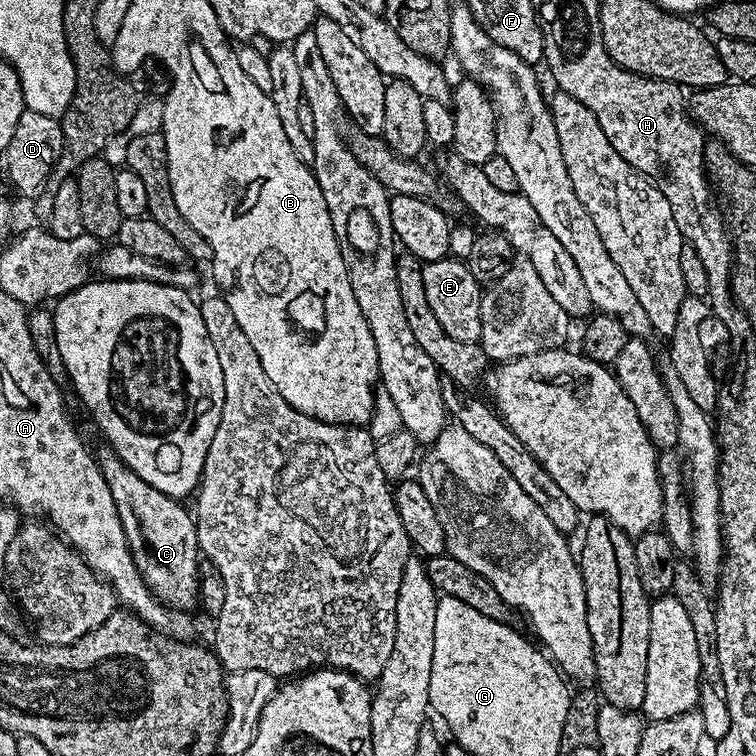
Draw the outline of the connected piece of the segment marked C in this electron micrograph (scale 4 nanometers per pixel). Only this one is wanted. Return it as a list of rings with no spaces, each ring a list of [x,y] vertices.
[[[110,446],[95,449],[96,465],[100,467],[106,486],[110,486],[110,498],[118,506],[118,518],[126,534],[126,542],[132,551],[134,562],[148,583],[148,589],[161,604],[181,613],[196,608],[200,594],[202,564],[200,549],[196,547],[196,520],[193,513],[183,508],[175,496],[154,490],[150,482],[138,478],[123,458]]]

